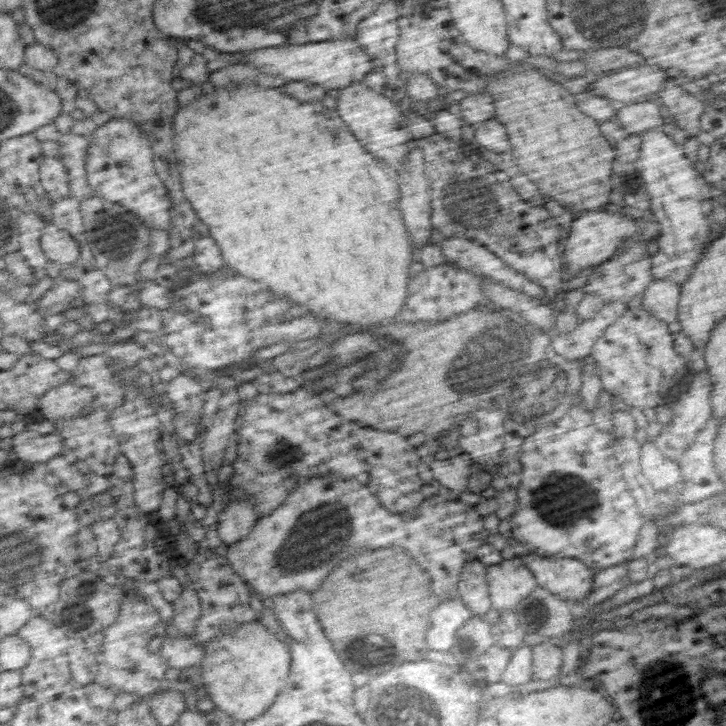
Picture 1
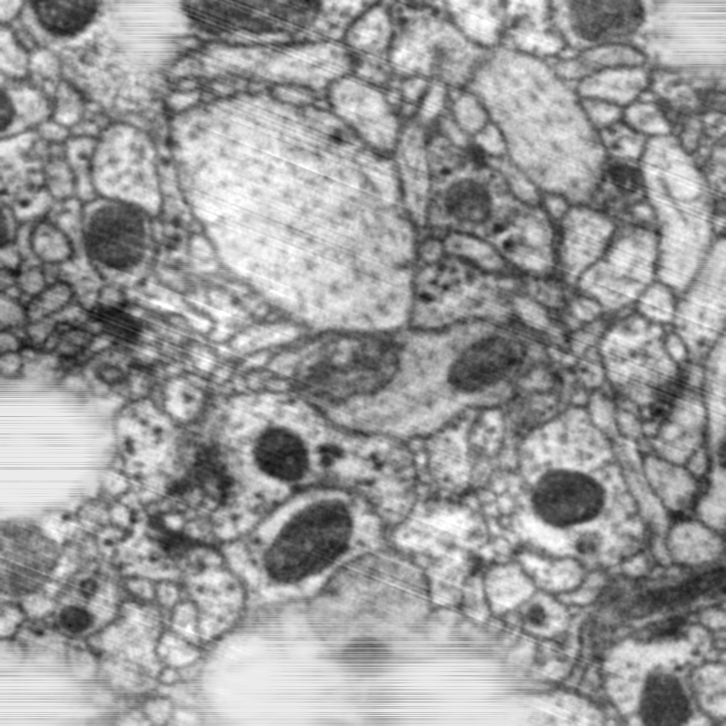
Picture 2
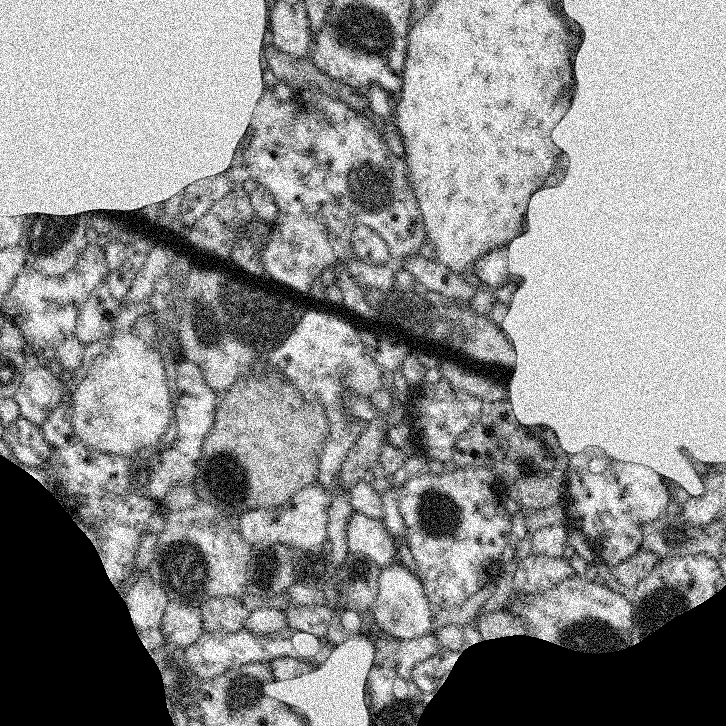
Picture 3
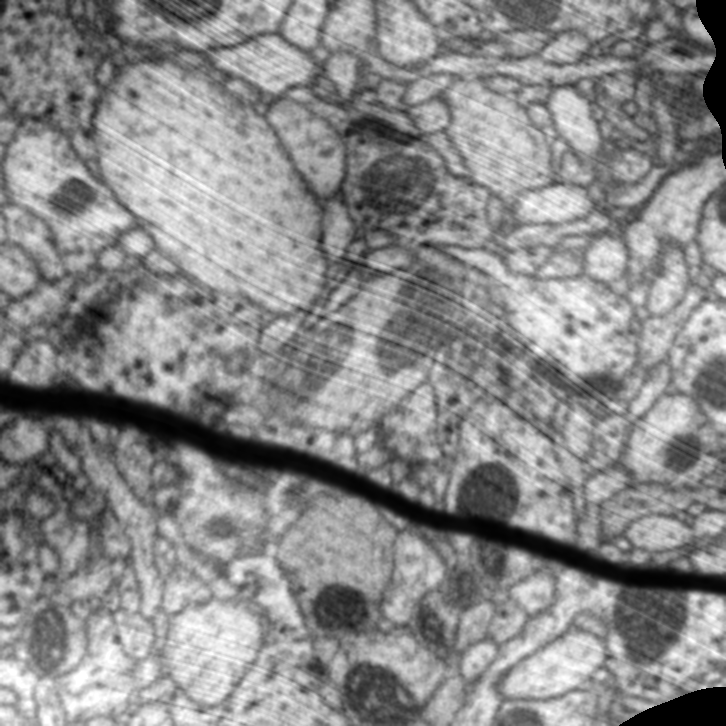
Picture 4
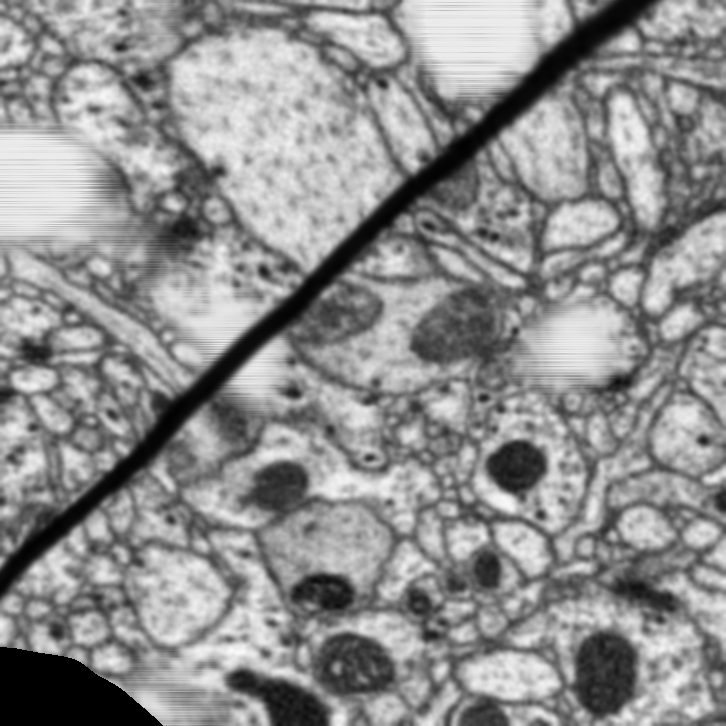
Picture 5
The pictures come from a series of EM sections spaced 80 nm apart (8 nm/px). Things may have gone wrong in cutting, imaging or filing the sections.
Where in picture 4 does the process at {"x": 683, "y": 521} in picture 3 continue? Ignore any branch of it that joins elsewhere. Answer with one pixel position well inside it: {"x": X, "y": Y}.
{"x": 658, "y": 337}

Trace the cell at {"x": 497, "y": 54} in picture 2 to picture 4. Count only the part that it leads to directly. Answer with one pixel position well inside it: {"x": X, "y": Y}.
{"x": 506, "y": 154}

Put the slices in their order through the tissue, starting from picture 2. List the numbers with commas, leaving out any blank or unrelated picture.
2, 1, 5, 4, 3

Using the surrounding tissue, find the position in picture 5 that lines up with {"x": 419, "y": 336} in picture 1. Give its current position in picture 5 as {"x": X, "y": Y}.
{"x": 387, "y": 299}

